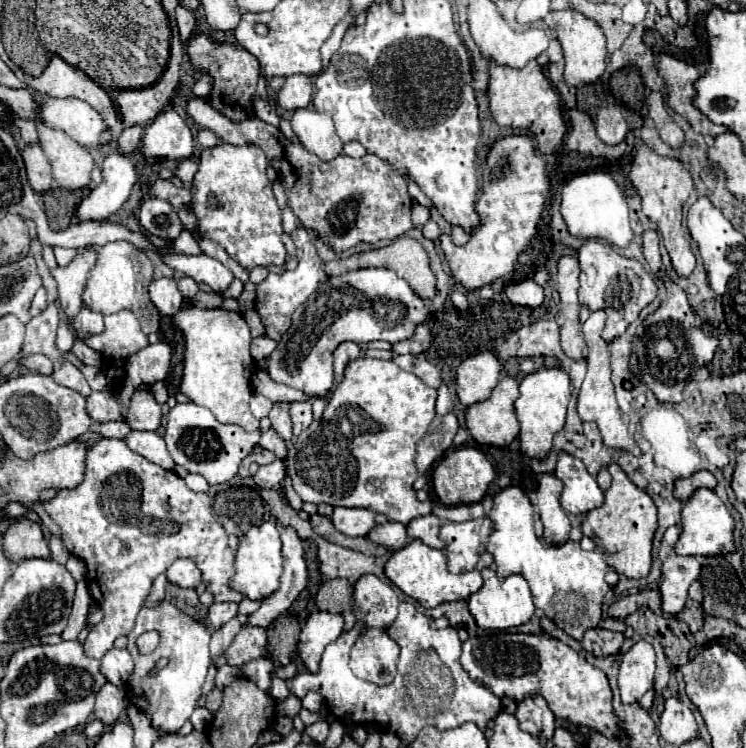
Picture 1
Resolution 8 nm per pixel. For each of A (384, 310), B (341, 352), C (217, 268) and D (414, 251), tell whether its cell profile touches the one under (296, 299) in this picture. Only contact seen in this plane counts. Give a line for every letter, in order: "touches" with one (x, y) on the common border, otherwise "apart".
A: touches (298, 306)
B: apart
C: apart
D: touches (324, 271)

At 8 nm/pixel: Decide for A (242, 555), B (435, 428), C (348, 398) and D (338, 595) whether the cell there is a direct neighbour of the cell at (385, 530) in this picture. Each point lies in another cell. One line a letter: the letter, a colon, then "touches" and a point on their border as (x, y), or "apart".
A: apart
B: apart
C: touches (398, 522)
D: apart

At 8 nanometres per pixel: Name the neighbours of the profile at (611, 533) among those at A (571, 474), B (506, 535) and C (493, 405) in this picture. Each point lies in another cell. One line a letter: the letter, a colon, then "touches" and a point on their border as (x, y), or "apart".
A: touches (597, 506)
B: touches (603, 558)
C: apart

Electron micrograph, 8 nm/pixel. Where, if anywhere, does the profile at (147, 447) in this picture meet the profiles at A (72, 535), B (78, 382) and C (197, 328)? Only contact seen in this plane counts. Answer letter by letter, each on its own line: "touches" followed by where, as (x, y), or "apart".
A: touches (145, 458)
B: apart
C: apart

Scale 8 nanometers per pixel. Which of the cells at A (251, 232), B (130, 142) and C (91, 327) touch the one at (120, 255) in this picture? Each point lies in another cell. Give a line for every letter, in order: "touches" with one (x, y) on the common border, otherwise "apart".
A: apart
B: apart
C: touches (93, 310)

